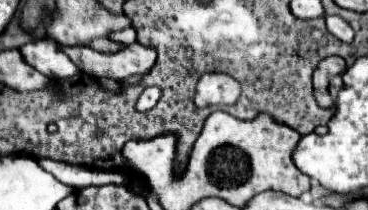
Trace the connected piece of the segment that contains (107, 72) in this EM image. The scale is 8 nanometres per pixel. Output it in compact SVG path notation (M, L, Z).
M139 43L127 45L115 53L101 53L91 47L67 47L67 55L79 69L95 77L127 79L131 75L145 75L155 65L155 49Z

